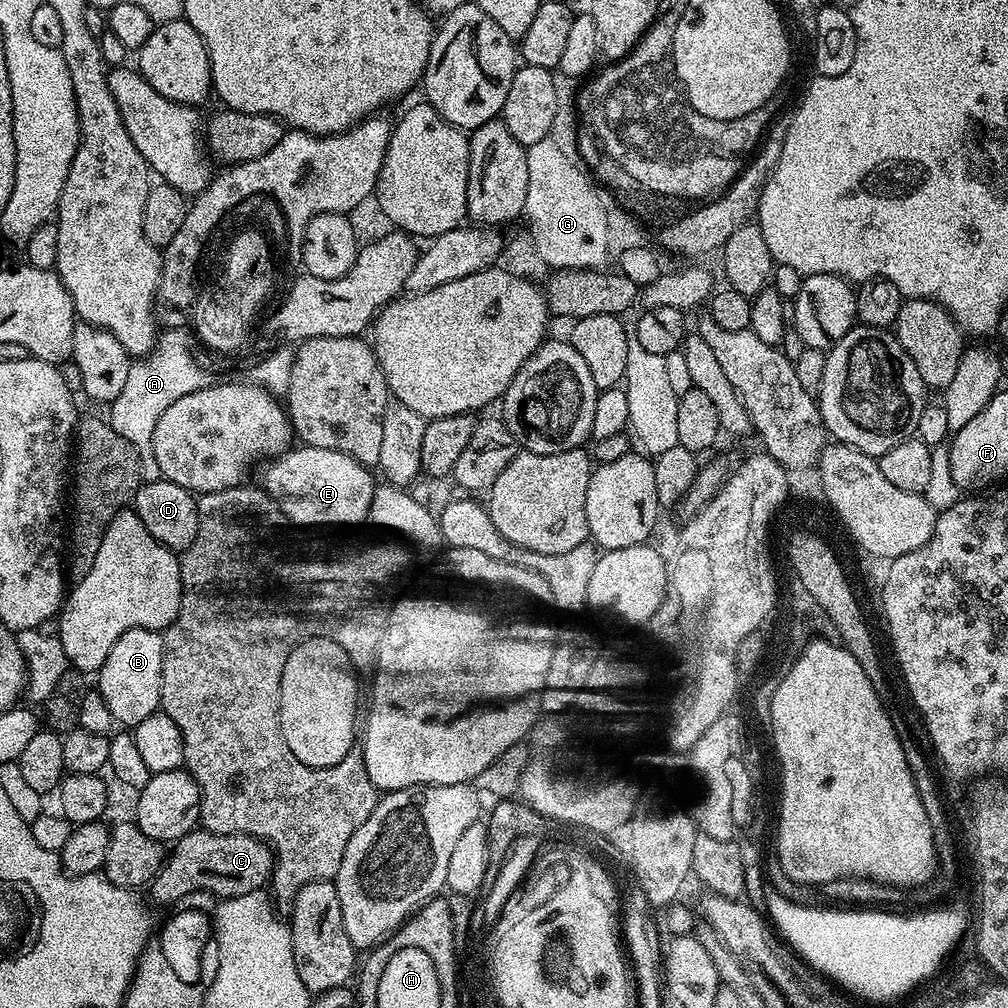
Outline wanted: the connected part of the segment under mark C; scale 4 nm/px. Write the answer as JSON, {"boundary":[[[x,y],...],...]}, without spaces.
{"boundary":[[[193,830],[187,832],[180,840],[175,841],[173,848],[176,849],[173,852],[171,849],[167,853],[164,865],[160,867],[158,874],[150,885],[153,898],[160,904],[168,904],[168,906],[175,905],[176,900],[182,898],[184,894],[190,893],[190,891],[212,892],[217,898],[259,892],[272,878],[274,853],[257,836],[247,836],[246,834],[218,834],[217,832]]]}

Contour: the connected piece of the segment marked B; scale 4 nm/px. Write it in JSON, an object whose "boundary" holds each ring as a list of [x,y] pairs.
{"boundary":[[[135,628],[126,630],[118,642],[114,642],[106,662],[102,662],[98,673],[98,691],[110,706],[117,725],[134,726],[142,718],[150,718],[160,708],[162,694],[162,658],[164,657],[164,638],[155,628]]]}

